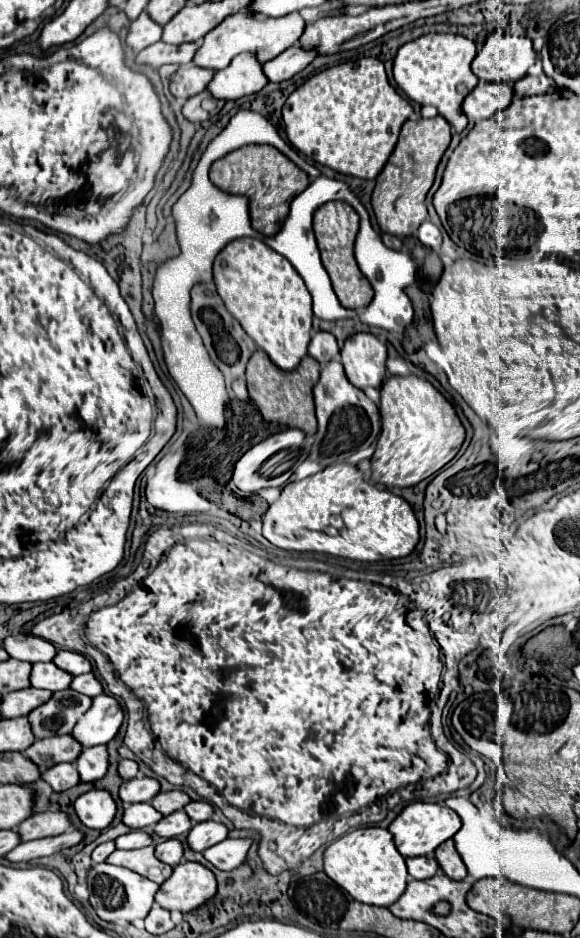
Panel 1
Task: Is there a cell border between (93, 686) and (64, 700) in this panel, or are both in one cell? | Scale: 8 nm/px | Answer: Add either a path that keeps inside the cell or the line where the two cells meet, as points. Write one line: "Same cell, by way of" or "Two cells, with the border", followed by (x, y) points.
Two cells, with the border (71, 686), (76, 692), (84, 693), (85, 695), (88, 695), (92, 698)

